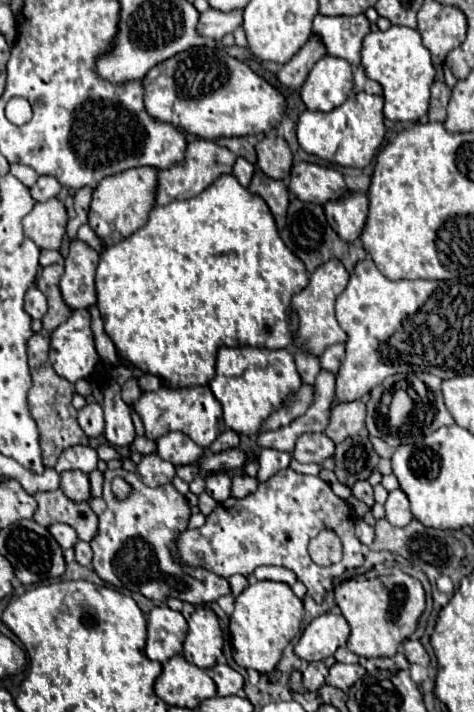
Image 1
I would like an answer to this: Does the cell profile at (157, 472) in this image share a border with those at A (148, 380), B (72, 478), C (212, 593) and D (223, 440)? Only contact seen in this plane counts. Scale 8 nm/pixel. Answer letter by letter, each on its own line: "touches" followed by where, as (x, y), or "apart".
A: apart
B: apart
C: touches (149, 485)
D: apart

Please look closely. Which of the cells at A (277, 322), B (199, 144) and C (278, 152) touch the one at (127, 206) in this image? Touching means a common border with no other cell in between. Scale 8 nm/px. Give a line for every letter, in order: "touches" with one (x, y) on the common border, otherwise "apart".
A: touches (134, 231)
B: touches (156, 187)
C: apart

